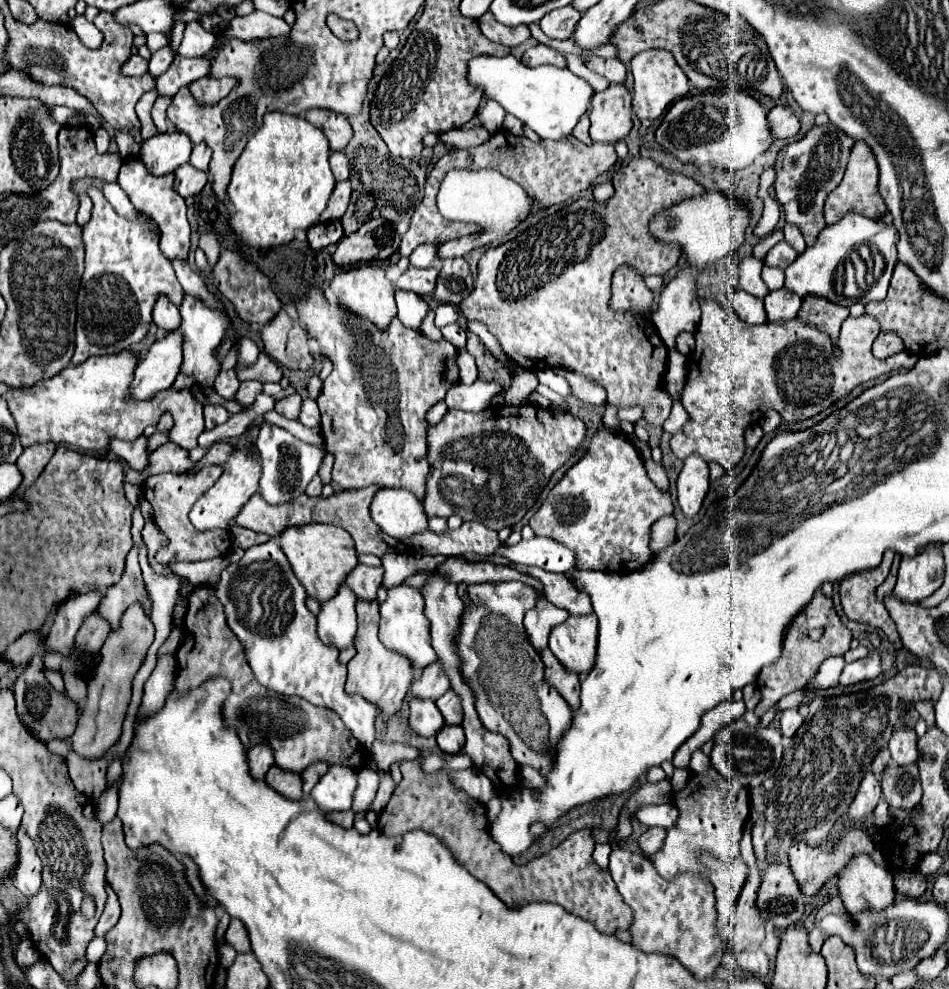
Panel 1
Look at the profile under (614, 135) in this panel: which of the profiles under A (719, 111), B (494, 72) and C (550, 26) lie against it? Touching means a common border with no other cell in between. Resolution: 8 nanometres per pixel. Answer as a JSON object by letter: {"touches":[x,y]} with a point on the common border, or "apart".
{"A":"apart","B":{"touches":[591,103]},"C":"apart"}

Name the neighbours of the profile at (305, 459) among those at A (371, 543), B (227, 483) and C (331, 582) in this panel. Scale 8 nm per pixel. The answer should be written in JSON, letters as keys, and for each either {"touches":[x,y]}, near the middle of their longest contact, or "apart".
{"A":{"touches":[277,504]},"B":{"touches":[260,474]},"C":"apart"}

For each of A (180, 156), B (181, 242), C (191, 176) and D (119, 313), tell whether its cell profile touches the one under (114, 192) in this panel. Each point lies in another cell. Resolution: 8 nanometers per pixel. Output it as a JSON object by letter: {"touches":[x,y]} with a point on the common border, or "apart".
{"A":"apart","B":{"touches":[127,197]},"C":"apart","D":{"touches":[114,208]}}

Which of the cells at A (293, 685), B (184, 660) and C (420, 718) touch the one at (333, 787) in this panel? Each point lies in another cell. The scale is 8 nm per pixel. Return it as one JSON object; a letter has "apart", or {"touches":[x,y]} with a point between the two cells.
{"A":"apart","B":{"touches":[342,765]},"C":"apart"}

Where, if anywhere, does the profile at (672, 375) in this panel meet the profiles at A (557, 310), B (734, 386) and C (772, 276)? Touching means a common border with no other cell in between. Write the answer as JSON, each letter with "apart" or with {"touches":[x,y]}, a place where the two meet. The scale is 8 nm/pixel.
{"A":{"touches":[663,379]},"B":{"touches":[681,392]},"C":"apart"}

